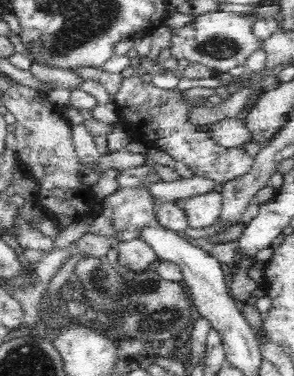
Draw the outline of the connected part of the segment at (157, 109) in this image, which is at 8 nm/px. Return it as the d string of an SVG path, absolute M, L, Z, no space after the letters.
M140 74L123 79L121 87L115 93L115 104L121 108L122 122L126 132L134 140L145 143L147 149L167 152L171 159L181 161L194 177L202 177L222 186L237 177L247 174L253 166L254 154L239 148L231 150L211 141L211 131L197 132L194 125L186 122L186 113L195 104L209 104L207 99L185 100L183 91L159 89L152 83L145 83Z

